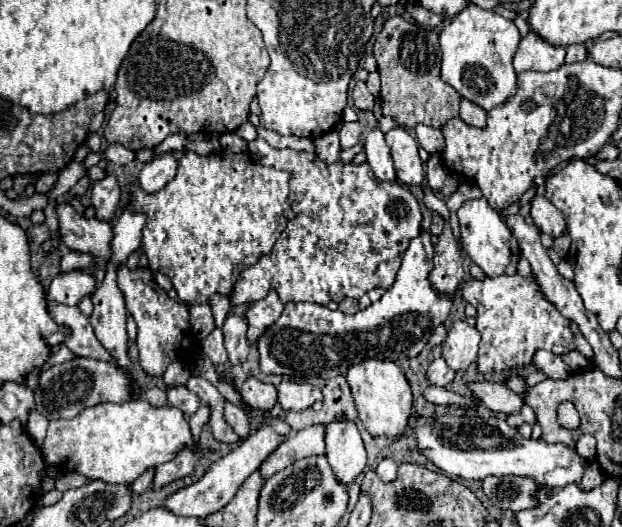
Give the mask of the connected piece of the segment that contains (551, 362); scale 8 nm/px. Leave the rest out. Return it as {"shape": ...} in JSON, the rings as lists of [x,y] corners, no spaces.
{"shape":[[[538,350],[536,358],[534,358],[534,366],[544,372],[548,378],[552,380],[566,380],[570,376],[570,368],[568,364],[556,356],[556,354],[548,354],[546,350]]]}

